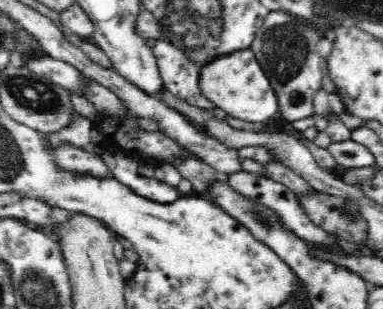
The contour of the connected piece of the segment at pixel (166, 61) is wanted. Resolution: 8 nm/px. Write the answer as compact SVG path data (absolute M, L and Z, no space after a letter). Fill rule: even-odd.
M156 39L151 51L157 60L161 78L170 94L185 100L192 106L211 110L209 100L200 92L200 67L188 60L189 54L183 47L172 46L166 40Z

